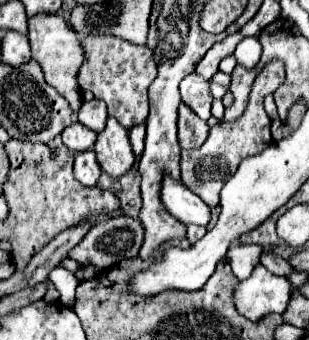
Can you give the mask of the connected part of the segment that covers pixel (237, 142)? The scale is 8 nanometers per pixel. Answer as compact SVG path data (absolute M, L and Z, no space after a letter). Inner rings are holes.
M271 60L269 64L265 64L253 82L249 104L243 116L233 124L223 122L213 126L209 132L209 138L205 140L201 148L181 152L181 182L193 194L197 194L209 208L215 208L219 204L219 190L223 188L225 180L229 180L229 176L237 170L239 162L257 152L263 152L273 142L269 134L271 120L267 120L267 112L263 110L263 98L265 94L275 92L283 84L283 80L285 80L285 66L281 64L281 60Z

